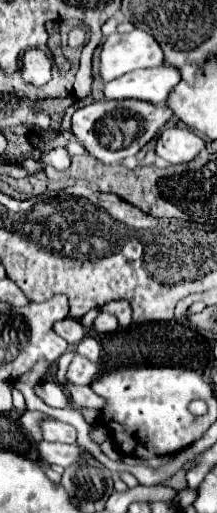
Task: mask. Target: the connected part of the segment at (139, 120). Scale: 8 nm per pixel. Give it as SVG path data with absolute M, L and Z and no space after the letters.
M135 98L99 100L75 110L71 130L91 156L105 164L115 164L127 156L135 156L171 120L171 116L173 112L167 106L157 106L153 102L141 102Z

